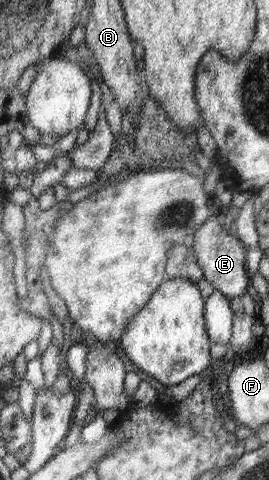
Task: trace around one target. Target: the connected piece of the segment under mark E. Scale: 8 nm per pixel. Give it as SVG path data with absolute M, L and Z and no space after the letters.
M217 216L209 218L199 230L192 234L193 248L196 257L203 271L203 279L213 285L214 290L222 291L228 299L237 298L239 294L245 292L247 284L249 284L249 276L247 276L247 268L245 268L245 254L247 248L241 240L237 240L237 236L231 236L223 230L223 226L219 224Z

